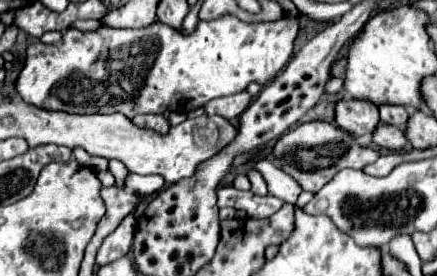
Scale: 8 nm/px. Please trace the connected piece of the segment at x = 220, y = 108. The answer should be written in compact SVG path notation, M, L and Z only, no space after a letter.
M240 92L240 94L232 94L232 96L224 96L224 98L218 98L218 100L210 100L210 104L206 104L206 114L208 116L222 116L226 120L232 120L236 116L240 116L248 104L250 104L250 94L248 92Z

